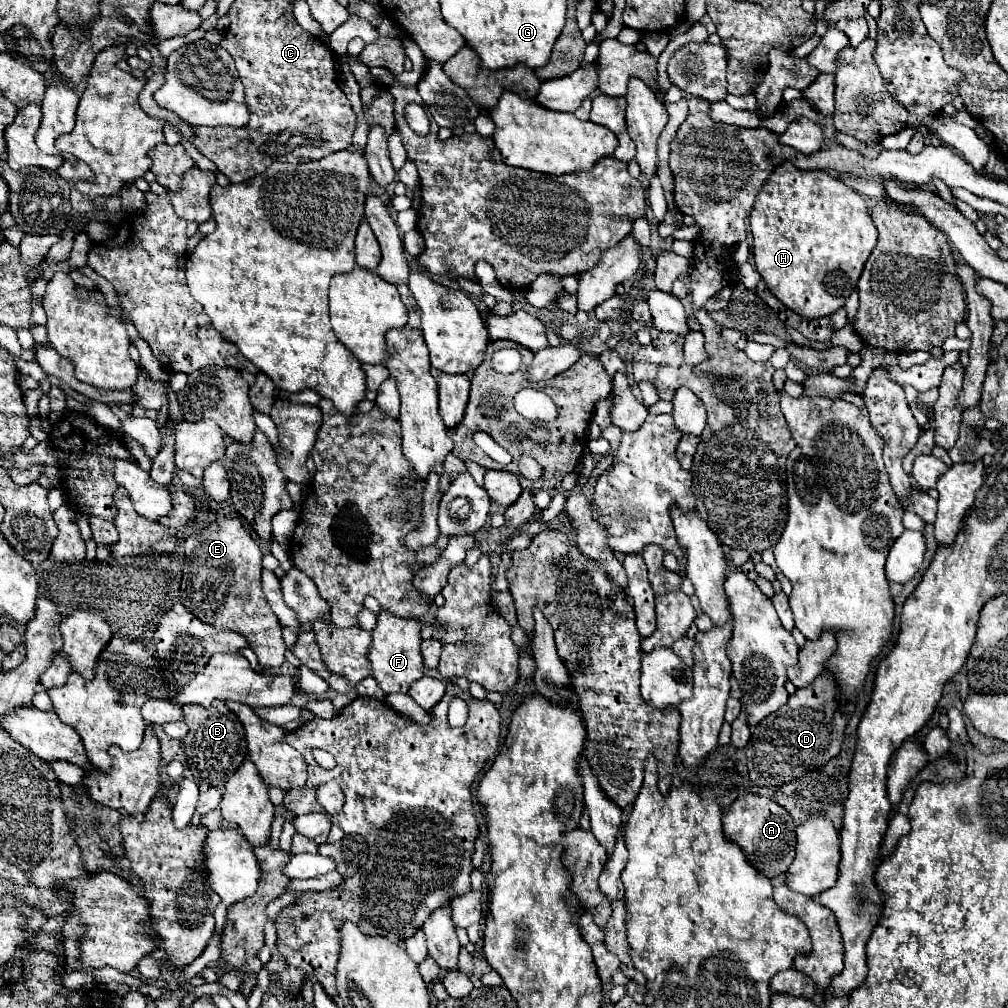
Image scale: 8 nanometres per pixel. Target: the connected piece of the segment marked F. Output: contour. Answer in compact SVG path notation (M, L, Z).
M381 611L377 617L377 627L373 631L373 643L371 649L367 651L367 659L371 663L373 679L379 683L379 687L389 695L389 693L407 693L409 687L423 677L425 665L421 659L421 623L417 619L399 619L393 617L391 613Z

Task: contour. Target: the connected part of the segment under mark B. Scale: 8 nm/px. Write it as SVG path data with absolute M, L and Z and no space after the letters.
M213 703L211 707L203 705L183 705L185 723L189 725L189 733L181 739L181 747L185 751L185 773L183 777L191 777L197 783L207 783L209 787L223 787L221 783L245 761L245 733L241 723L233 713L225 707L225 703Z

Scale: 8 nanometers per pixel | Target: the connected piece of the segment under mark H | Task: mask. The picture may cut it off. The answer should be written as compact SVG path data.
M791 161L781 163L771 173L769 181L763 185L761 193L755 199L749 219L753 233L755 267L759 275L767 283L769 291L785 307L807 319L833 315L845 305L845 299L851 295L851 291L855 291L865 261L877 245L877 229L867 213L863 195L855 193L821 169L801 171Z

